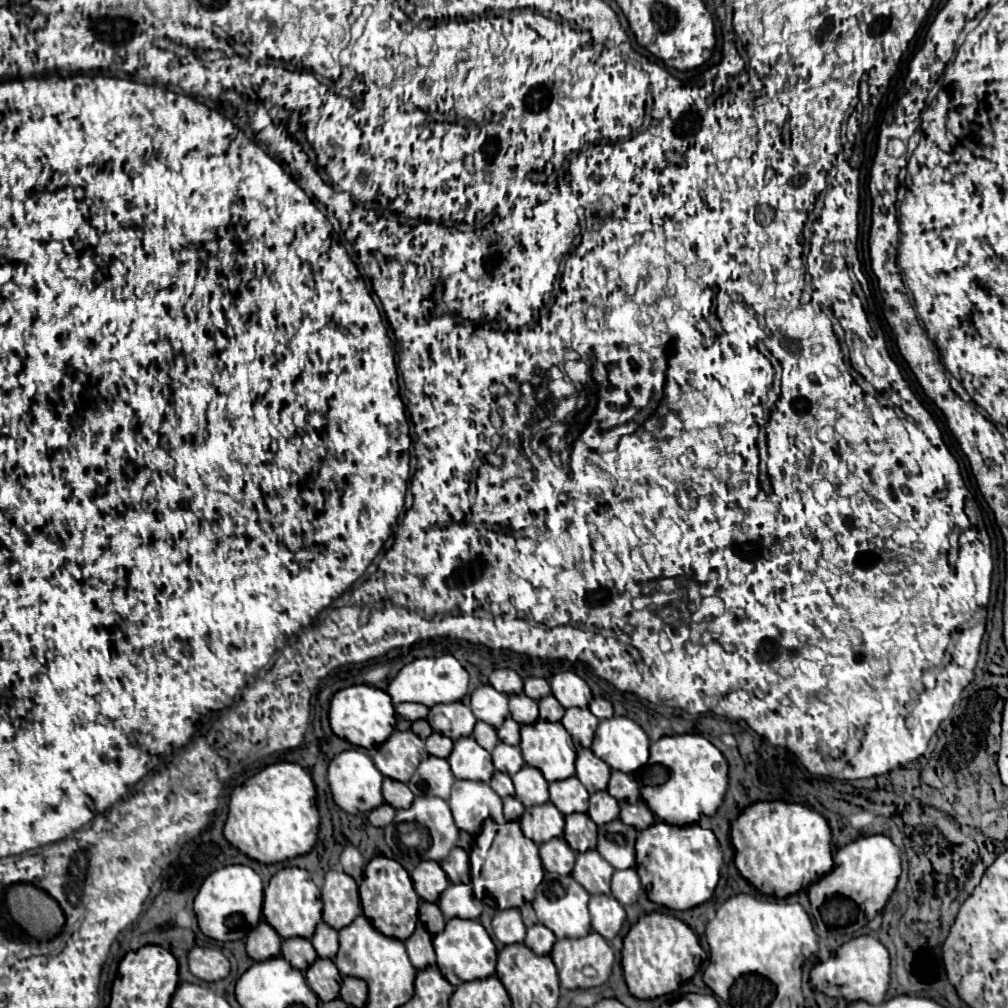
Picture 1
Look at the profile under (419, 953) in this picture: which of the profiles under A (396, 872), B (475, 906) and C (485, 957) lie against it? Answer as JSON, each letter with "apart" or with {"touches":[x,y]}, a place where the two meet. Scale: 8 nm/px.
{"A":{"touches":[413,931]},"B":"apart","C":{"touches":[434,951]}}

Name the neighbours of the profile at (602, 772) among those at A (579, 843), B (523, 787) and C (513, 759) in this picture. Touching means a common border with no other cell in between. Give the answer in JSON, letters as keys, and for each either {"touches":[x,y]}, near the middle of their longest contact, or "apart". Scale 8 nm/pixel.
{"A":"apart","B":"apart","C":"apart"}

